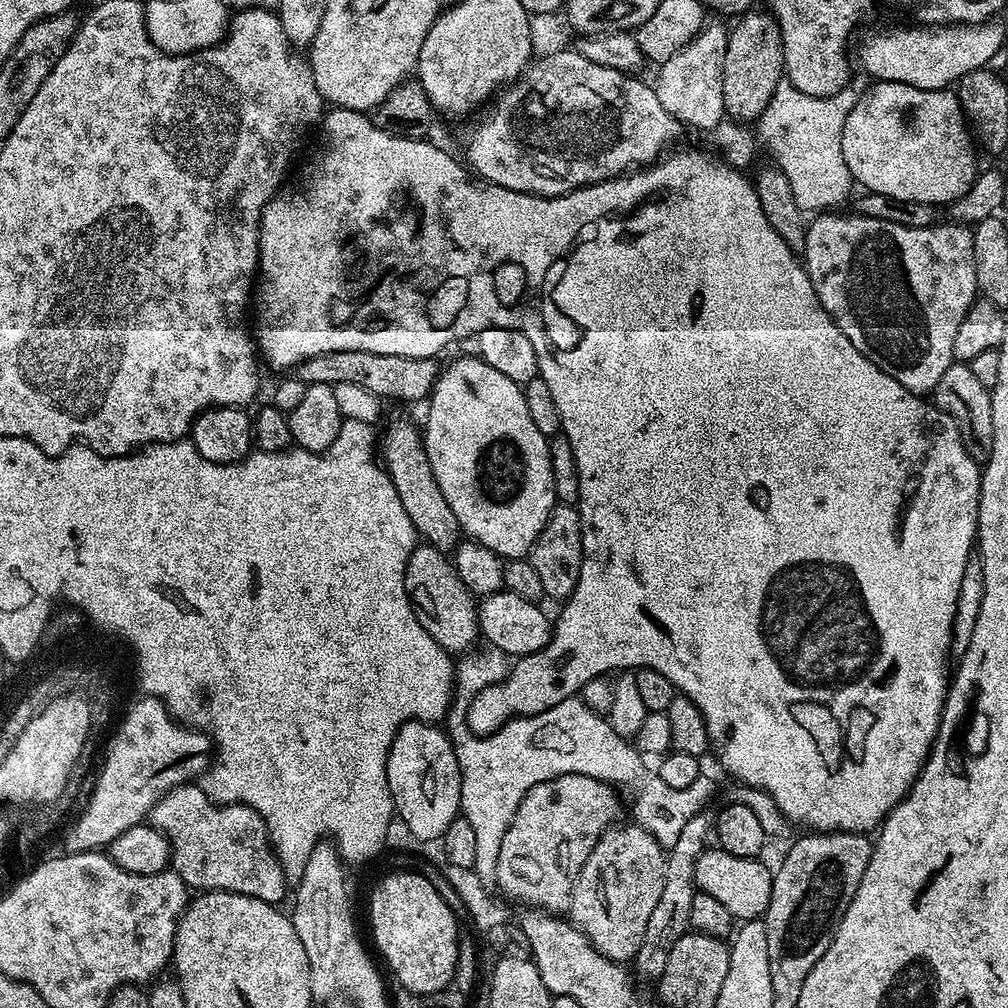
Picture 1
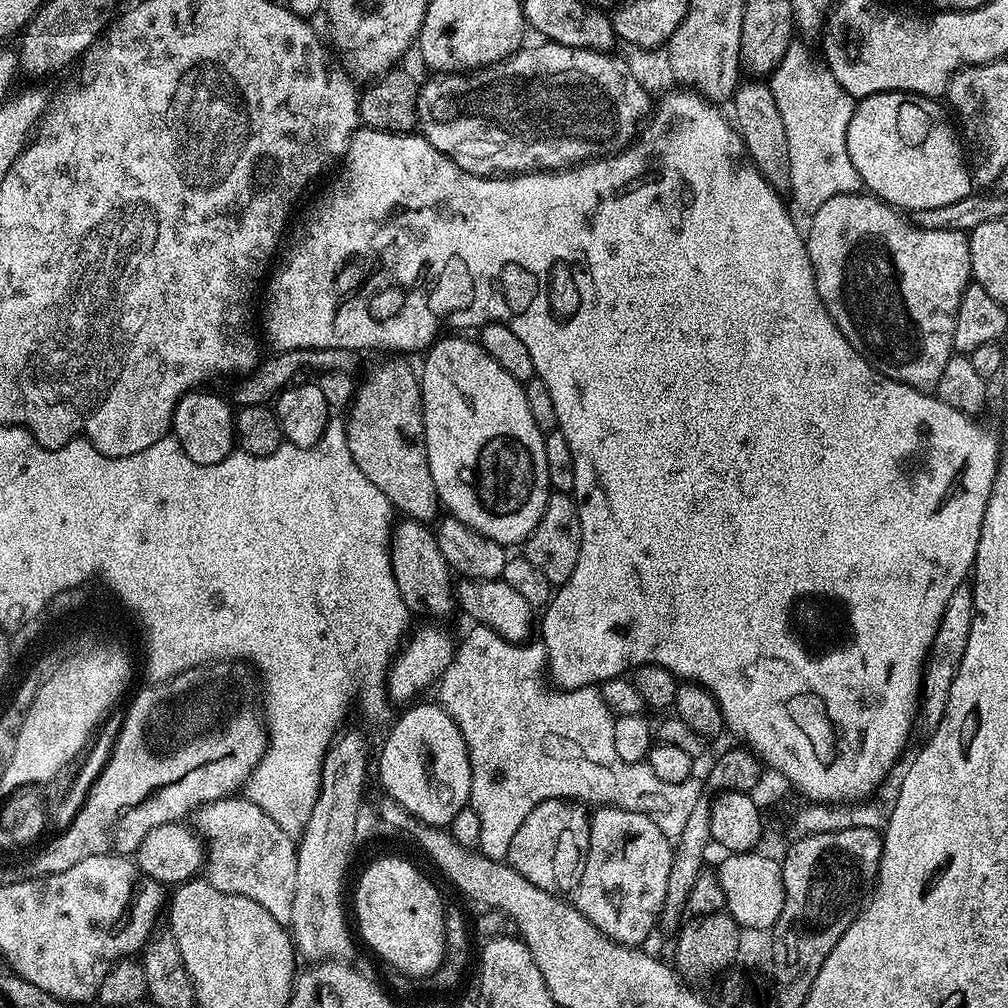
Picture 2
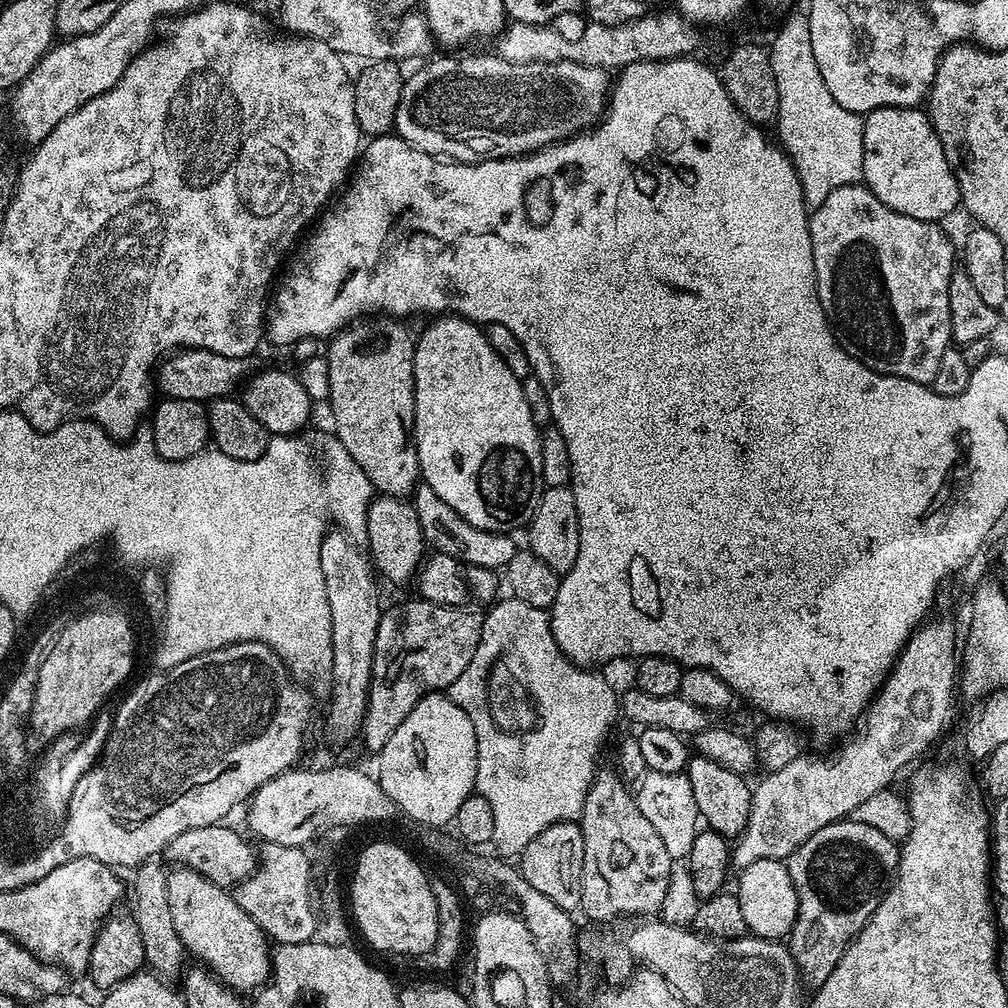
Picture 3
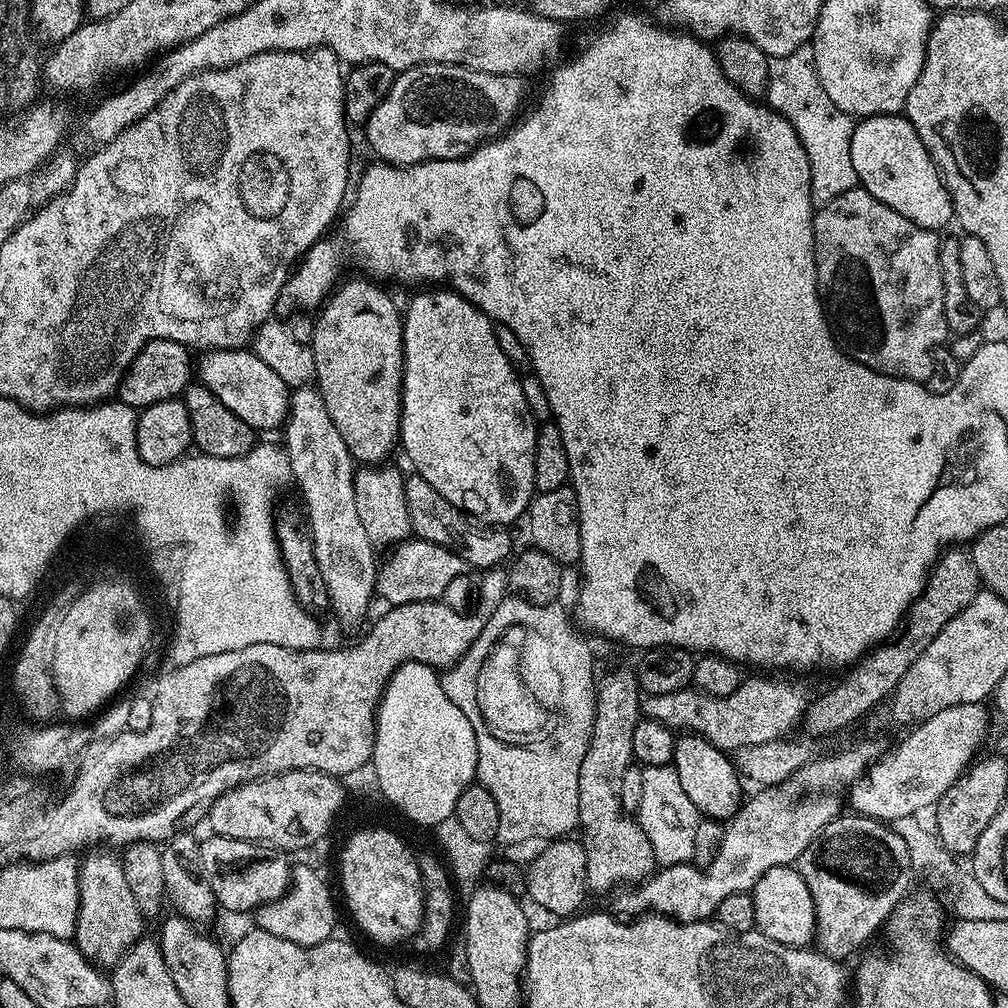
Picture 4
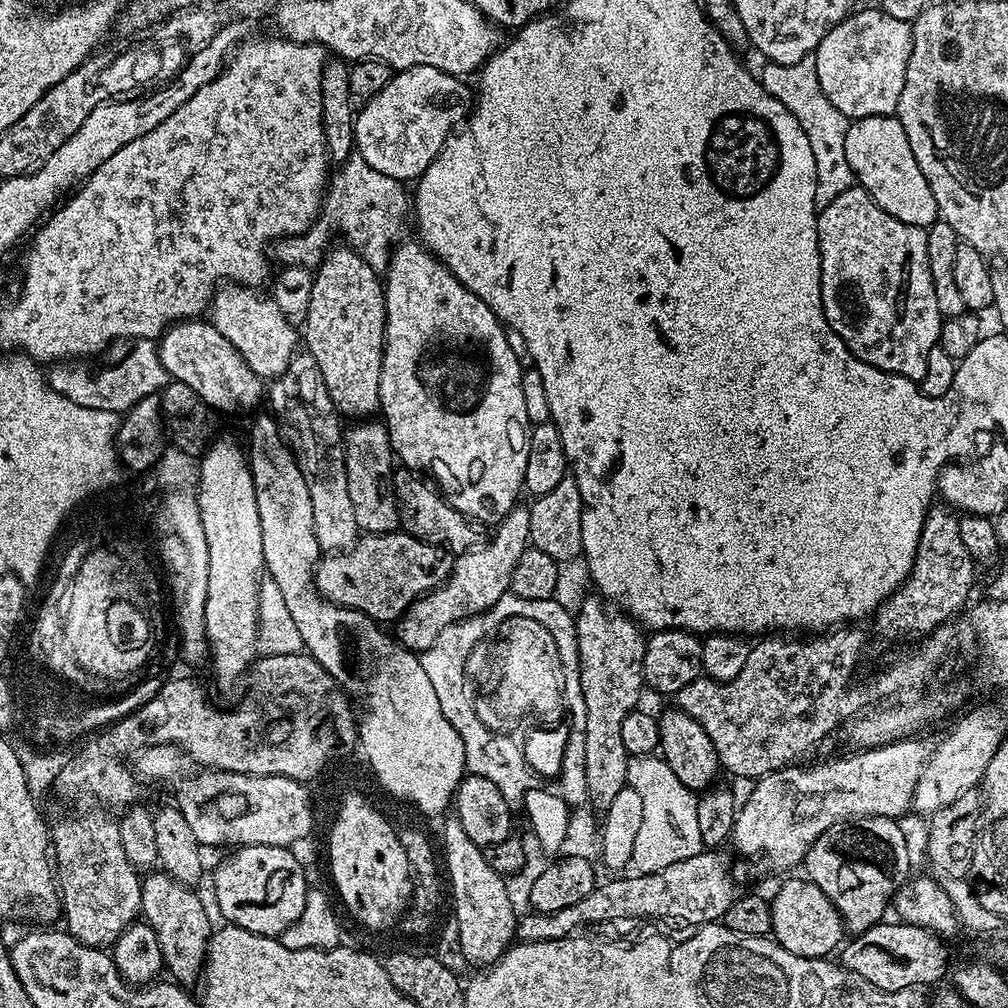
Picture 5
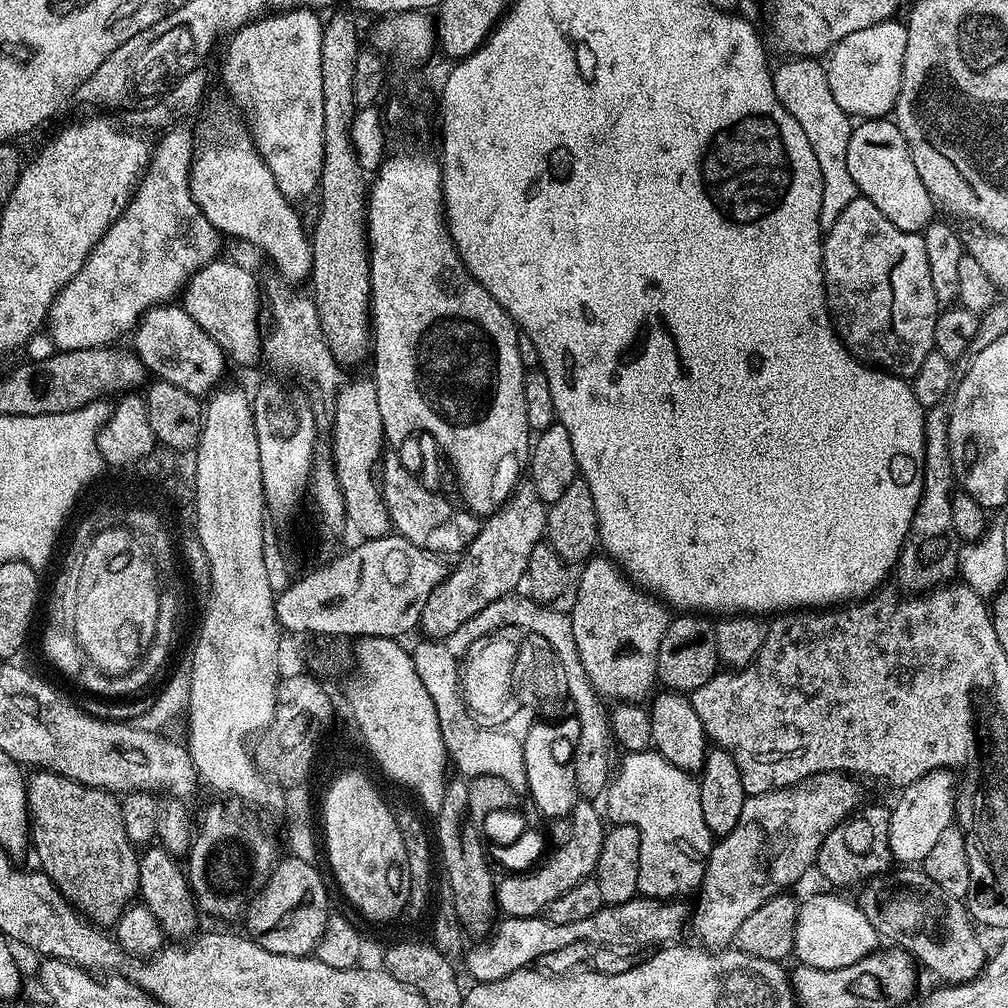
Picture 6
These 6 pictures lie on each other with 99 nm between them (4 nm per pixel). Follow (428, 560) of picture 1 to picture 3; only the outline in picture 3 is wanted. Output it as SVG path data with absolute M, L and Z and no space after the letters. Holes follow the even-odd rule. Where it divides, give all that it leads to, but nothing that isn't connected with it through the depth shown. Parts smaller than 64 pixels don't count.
M377 495L366 514L366 551L381 577L404 584L415 577L426 559L426 541L422 526L418 526L418 514L407 499L399 496Z

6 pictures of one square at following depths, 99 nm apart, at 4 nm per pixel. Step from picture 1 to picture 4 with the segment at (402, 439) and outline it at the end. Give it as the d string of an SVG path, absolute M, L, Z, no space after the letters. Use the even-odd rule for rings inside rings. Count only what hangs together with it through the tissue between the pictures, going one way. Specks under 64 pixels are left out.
M360 278L364 280L348 280L337 283L332 289L327 300L314 316L314 334L312 335L311 349L314 354L314 366L316 375L314 377L315 387L322 394L322 402L326 402L326 410L330 410L330 418L334 418L334 426L338 426L338 434L342 434L342 442L350 450L353 461L364 466L380 466L392 451L397 451L400 438L400 383L404 377L404 317L401 305L392 301L392 296L384 288L379 288L377 281L372 278Z

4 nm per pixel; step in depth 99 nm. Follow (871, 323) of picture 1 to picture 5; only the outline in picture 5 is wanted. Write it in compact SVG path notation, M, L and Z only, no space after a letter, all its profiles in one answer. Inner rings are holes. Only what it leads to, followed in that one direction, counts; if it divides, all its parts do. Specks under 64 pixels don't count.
M853 186L834 202L819 209L816 217L820 243L820 297L830 326L859 360L883 372L920 381L926 375L926 354L940 343L942 317L930 278L926 231L898 222L870 198L865 188Z

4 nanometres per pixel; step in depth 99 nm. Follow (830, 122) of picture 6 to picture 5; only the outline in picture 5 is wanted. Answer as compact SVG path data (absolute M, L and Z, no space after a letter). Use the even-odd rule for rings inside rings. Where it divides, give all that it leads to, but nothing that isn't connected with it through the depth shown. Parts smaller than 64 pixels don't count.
M815 55L802 58L793 64L774 64L771 62L763 65L765 68L758 72L758 79L794 118L806 130L806 138L810 138L810 150L814 150L814 166L816 167L816 207L825 208L838 194L843 194L848 188L853 187L854 177L850 170L850 162L846 162L846 130L849 119L822 94L822 82L818 82Z

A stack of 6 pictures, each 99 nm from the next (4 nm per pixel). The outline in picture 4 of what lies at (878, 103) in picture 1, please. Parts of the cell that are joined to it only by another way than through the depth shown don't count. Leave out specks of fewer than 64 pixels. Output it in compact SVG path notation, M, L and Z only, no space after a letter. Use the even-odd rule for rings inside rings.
M893 114L861 119L852 129L850 162L854 162L859 187L874 194L890 210L902 214L902 218L910 218L910 222L933 230L953 223L948 187L907 116Z

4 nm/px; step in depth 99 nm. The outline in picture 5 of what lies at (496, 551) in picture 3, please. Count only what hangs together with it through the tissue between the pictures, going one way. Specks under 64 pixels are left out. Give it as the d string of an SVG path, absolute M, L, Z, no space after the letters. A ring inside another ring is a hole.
M397 467L392 474L392 492L396 495L400 528L403 531L428 544L439 544L456 554L463 554L468 549L477 547L477 525L469 517L462 515L453 504L449 504L419 471Z

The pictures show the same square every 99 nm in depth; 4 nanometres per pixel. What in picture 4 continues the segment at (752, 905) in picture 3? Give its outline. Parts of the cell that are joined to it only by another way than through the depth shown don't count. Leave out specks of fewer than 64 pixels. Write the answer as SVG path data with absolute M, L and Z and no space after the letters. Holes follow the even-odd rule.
M783 864L766 870L750 895L754 902L756 928L762 935L791 948L807 948L813 943L816 935L814 900L810 898L810 890L806 890L806 882L802 882L802 874L795 866Z

